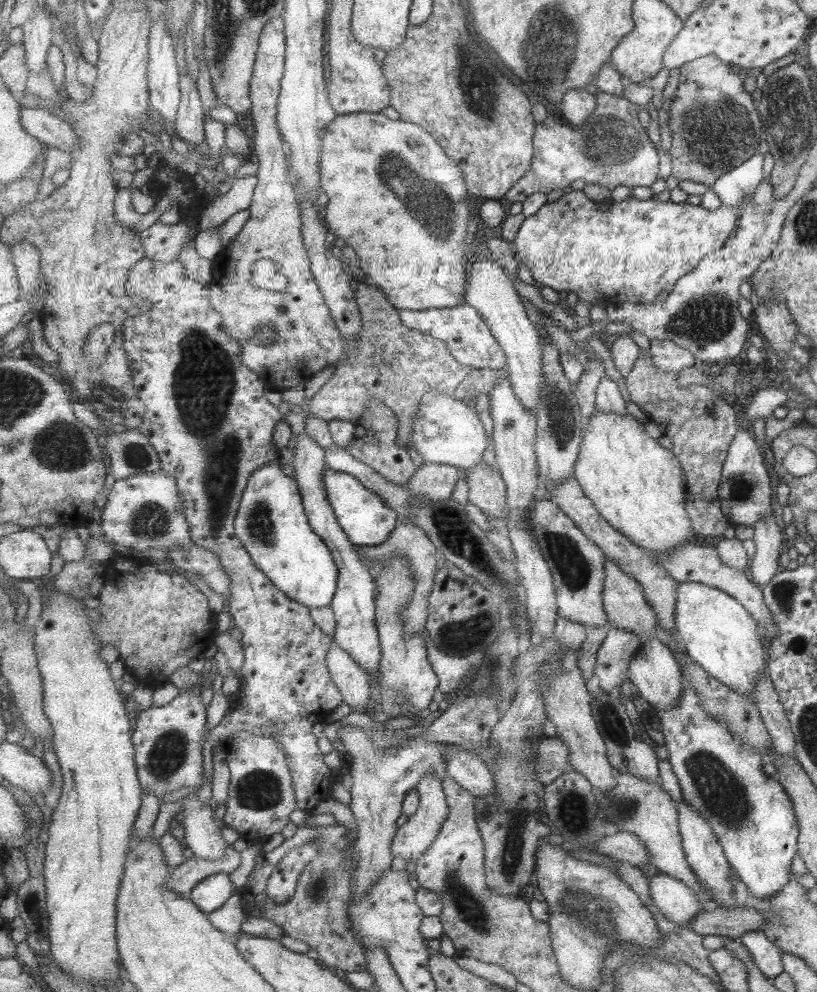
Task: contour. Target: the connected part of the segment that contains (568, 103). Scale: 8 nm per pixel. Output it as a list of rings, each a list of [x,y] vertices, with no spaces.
[[[573,89],[564,96],[561,111],[566,122],[573,128],[579,129],[588,124],[590,115],[596,111],[597,105],[598,98],[596,95],[590,94],[585,89]]]

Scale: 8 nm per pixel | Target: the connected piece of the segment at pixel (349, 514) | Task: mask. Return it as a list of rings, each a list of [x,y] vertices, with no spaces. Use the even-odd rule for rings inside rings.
[[[331,469],[325,470],[324,487],[339,524],[353,544],[373,547],[387,542],[396,529],[399,516],[376,492],[365,488],[355,476]]]

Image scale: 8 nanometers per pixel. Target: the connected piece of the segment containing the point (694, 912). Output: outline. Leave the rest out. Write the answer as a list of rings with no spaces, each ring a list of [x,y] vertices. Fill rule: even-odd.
[[[655,875],[648,881],[648,887],[658,911],[681,929],[703,912],[697,894],[676,877]]]

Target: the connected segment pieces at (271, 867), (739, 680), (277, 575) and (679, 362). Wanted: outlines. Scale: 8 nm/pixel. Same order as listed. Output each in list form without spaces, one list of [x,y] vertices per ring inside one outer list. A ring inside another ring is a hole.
[[[334,824],[327,827],[298,827],[296,833],[284,839],[275,850],[262,853],[257,857],[257,864],[253,868],[253,872],[249,877],[249,882],[239,890],[239,893],[243,895],[243,898],[250,904],[249,914],[254,917],[266,918],[276,922],[279,926],[283,927],[284,934],[301,940],[303,943],[309,946],[319,954],[319,961],[328,968],[339,968],[347,974],[348,972],[364,971],[368,968],[368,952],[366,948],[359,940],[356,939],[356,933],[352,931],[352,924],[350,923],[349,909],[352,904],[353,898],[353,882],[350,875],[350,868],[348,867],[348,850],[353,847],[349,840],[345,837],[345,834],[349,833],[345,826]],[[315,841],[322,848],[322,855],[318,856],[311,864],[306,868],[301,878],[298,880],[296,888],[296,895],[285,903],[281,904],[275,902],[268,896],[268,879],[273,874],[276,866],[284,859],[284,856],[294,848],[300,847],[305,843],[312,843]]]
[[[681,582],[677,586],[675,625],[684,652],[709,676],[741,694],[741,697],[752,700],[751,693],[756,688],[757,673],[765,668],[765,656],[756,621],[744,605],[711,585]]]
[[[277,460],[253,472],[244,496],[240,502],[240,510],[236,516],[236,535],[240,537],[244,547],[248,549],[256,565],[293,600],[301,601],[309,608],[329,607],[338,589],[340,567],[329,545],[312,529],[308,513],[304,505],[304,497],[297,480],[289,478],[283,472],[282,463]]]
[[[655,340],[650,342],[651,357],[656,368],[661,372],[680,371],[697,365],[694,356],[678,344],[665,340]]]

